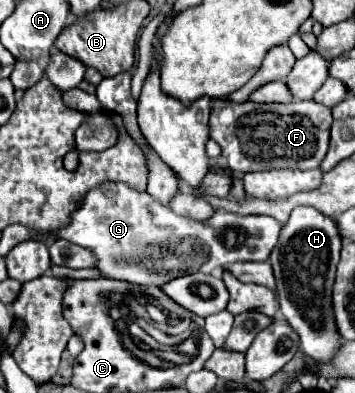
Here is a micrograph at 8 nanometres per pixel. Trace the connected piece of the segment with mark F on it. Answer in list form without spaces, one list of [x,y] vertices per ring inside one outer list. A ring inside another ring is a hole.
[[[215,98],[209,116],[209,134],[221,146],[221,158],[237,174],[247,174],[255,170],[311,170],[319,168],[329,146],[331,128],[331,108],[317,104],[313,100],[289,102],[289,104],[257,104],[257,102],[229,102],[225,98]],[[223,106],[233,108],[235,120],[229,126],[217,124],[217,114]]]

